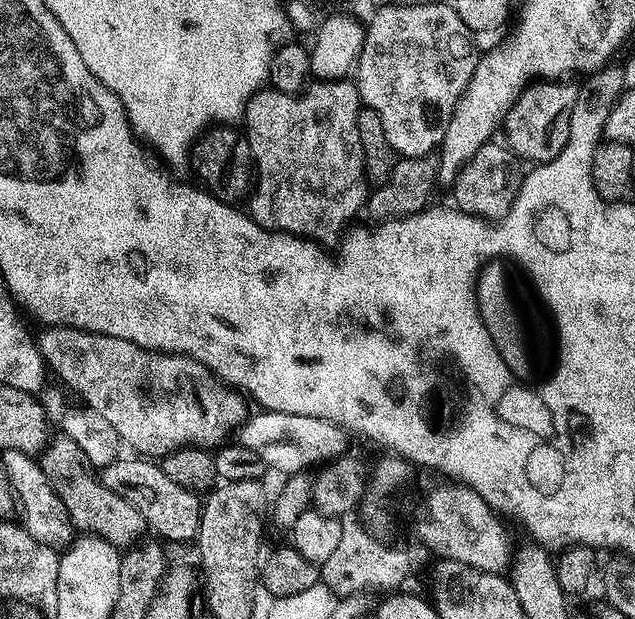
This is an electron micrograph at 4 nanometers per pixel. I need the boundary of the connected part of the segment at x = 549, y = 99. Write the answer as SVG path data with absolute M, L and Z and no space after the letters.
M537 80L525 87L517 103L505 114L504 141L518 159L526 158L529 164L549 162L563 148L571 132L572 113L575 112L578 87L569 80Z

